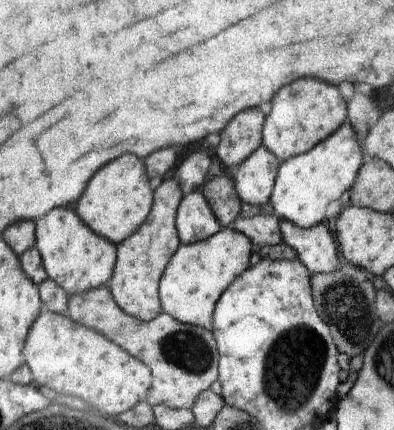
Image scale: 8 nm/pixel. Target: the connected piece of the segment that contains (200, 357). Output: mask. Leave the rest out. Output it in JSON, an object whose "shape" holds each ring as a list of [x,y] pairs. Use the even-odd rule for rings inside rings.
{"shape":[[[108,286],[70,295],[68,298],[68,317],[86,328],[103,333],[105,337],[108,337],[108,340],[120,346],[122,350],[127,350],[130,356],[135,356],[136,360],[148,365],[152,373],[152,384],[148,390],[146,401],[151,407],[162,404],[172,409],[190,409],[198,400],[200,393],[210,389],[210,386],[219,379],[219,352],[211,330],[180,322],[168,313],[162,312],[150,322],[138,320],[138,318],[126,314],[114,302],[114,297]]]}

